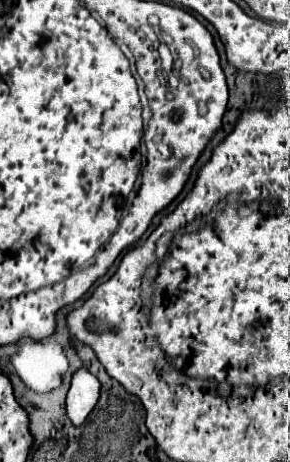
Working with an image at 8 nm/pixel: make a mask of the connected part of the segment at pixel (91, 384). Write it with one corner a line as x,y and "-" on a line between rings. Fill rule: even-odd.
85,367
75,371
67,395
67,415
73,421
73,425
81,425
85,417
93,411
99,399
99,389
101,389
99,379
91,375

